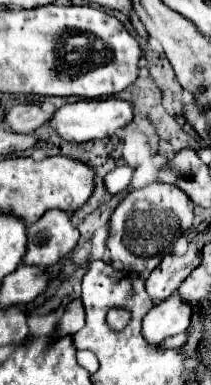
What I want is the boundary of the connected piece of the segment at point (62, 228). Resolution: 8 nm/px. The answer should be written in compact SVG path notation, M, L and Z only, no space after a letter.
M63 210L45 212L41 220L29 226L25 264L53 266L65 258L79 240L79 230L71 222L71 214Z

